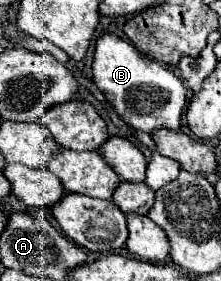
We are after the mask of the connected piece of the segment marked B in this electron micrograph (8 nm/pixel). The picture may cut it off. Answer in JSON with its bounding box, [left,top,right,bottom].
[91,33,187,133]

